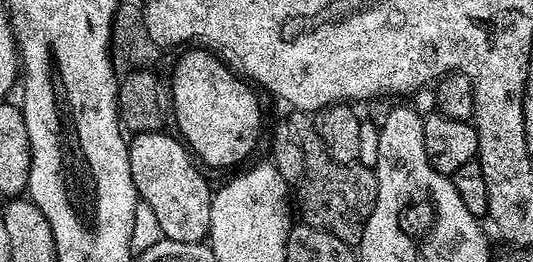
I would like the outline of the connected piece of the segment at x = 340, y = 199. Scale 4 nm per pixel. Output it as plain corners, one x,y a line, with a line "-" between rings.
298,110
292,111
289,116
289,123
294,139
304,152
304,172
302,179
298,181
299,187
299,206
297,202
297,212
301,215
302,223
309,225
310,228
316,228
322,232
333,234
333,238
341,238
341,242
358,246
363,241
365,226
373,214
373,206
377,202
377,178
374,171
366,168
364,164
358,162
354,164
342,164
332,158
327,153
326,146
321,142
321,138
315,129
314,119
308,113

